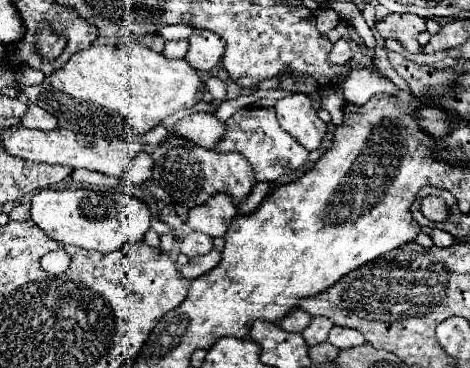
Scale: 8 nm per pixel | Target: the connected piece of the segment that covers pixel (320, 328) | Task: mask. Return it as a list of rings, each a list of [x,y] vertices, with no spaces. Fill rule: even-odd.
[[[312,317],[312,325],[308,325],[308,329],[304,329],[304,339],[308,345],[316,345],[316,343],[324,343],[328,339],[328,331],[332,329],[332,321],[328,321],[328,317]]]

